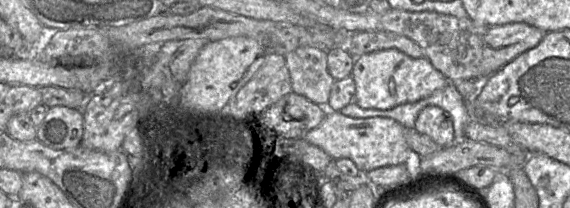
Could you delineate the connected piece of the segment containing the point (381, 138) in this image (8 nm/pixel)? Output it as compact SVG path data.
M327 111L323 122L310 130L303 139L324 150L333 160L349 158L361 172L369 172L412 159L412 149L406 142L405 131L405 127L391 118L351 118L340 111Z

